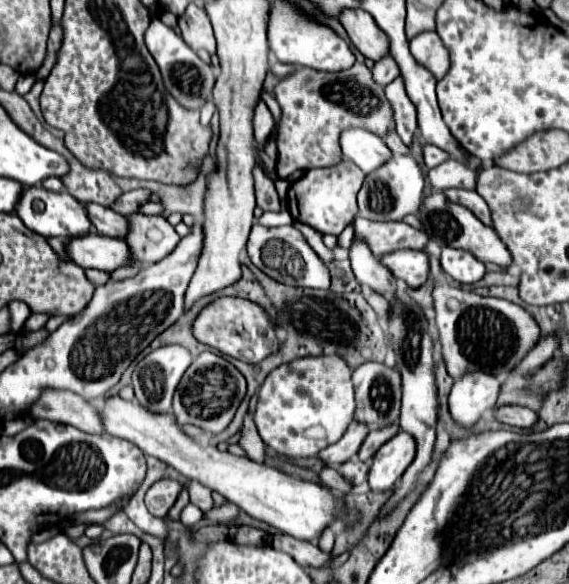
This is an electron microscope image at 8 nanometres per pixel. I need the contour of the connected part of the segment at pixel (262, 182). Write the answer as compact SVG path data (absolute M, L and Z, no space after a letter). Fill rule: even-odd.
M254 169L254 181L256 181L256 201L262 211L280 211L280 197L276 193L274 183L262 173L262 169Z

